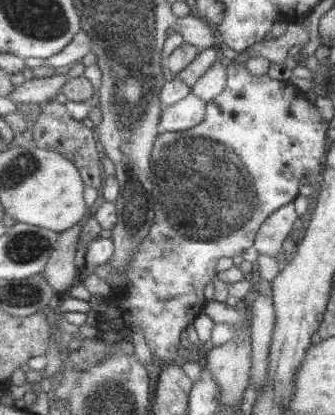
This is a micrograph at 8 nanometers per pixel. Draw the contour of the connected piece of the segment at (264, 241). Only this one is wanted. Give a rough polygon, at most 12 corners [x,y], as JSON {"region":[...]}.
{"region":[[284,204],[259,226],[260,255],[282,255],[282,242],[302,221]]}

